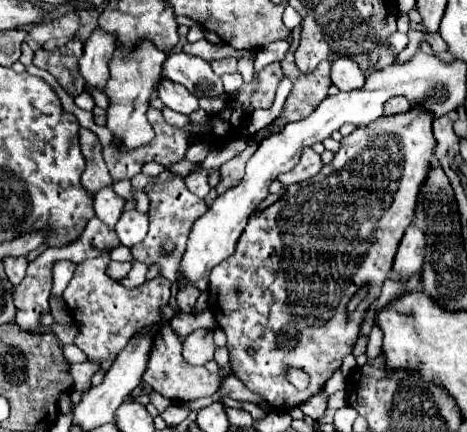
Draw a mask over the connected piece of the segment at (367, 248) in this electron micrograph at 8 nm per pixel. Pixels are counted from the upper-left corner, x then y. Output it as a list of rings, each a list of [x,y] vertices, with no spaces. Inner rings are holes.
[[[411,106],[405,114],[381,116],[365,128],[355,128],[341,140],[341,148],[331,164],[325,164],[313,178],[287,186],[273,206],[255,212],[235,252],[211,270],[209,310],[227,336],[231,374],[273,410],[289,412],[321,392],[333,372],[341,368],[343,358],[351,354],[365,310],[379,298],[381,286],[393,270],[397,246],[415,216],[417,196],[429,176],[437,148],[433,120],[435,116],[423,106]],[[363,284],[371,286],[369,298],[353,316],[347,316],[345,308]],[[249,346],[255,350],[253,362],[245,362]],[[287,366],[301,368],[309,374],[311,382],[307,390],[297,390],[285,380]]]

